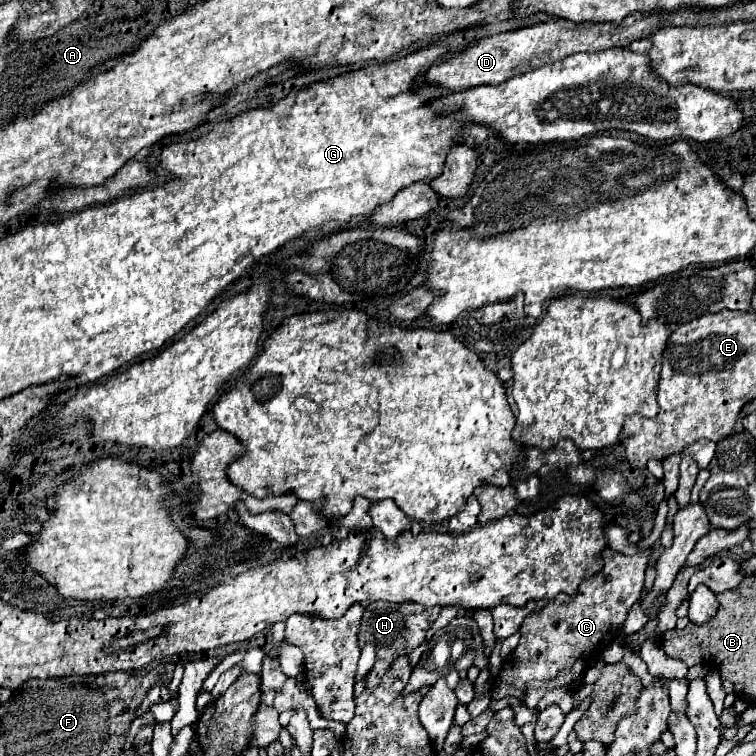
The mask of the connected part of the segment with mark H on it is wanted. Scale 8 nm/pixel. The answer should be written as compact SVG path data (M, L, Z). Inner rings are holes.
M374 601L370 605L364 607L364 617L358 629L358 645L364 647L368 643L372 643L376 647L376 661L374 667L368 671L368 675L364 677L364 689L374 689L376 685L380 685L382 675L386 673L388 665L398 657L398 655L408 655L410 651L414 651L416 647L422 645L422 641L426 639L426 633L430 629L430 625L436 621L436 617L440 615L440 607L424 607L420 603L386 603L386 601Z

